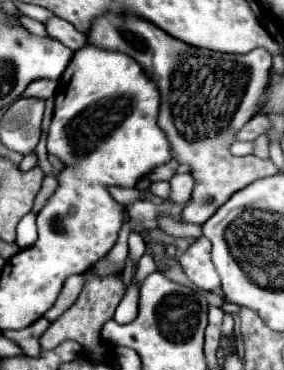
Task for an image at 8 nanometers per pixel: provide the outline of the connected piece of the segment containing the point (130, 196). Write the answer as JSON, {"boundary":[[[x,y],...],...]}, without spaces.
{"boundary":[[[109,187],[108,190],[117,202],[126,206],[137,200],[142,200],[144,195],[150,192],[149,188],[138,190],[136,188]]]}

